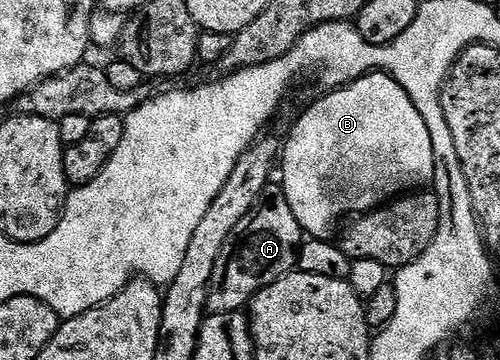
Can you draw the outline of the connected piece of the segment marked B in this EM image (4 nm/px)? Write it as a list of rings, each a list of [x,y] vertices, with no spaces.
[[[370,72],[349,86],[325,92],[297,118],[289,139],[284,139],[279,155],[279,189],[285,195],[295,220],[310,239],[325,240],[340,218],[360,216],[392,202],[394,198],[432,187],[435,176],[435,148],[431,148],[431,132],[419,116],[419,108],[411,104],[411,96],[390,74]]]

